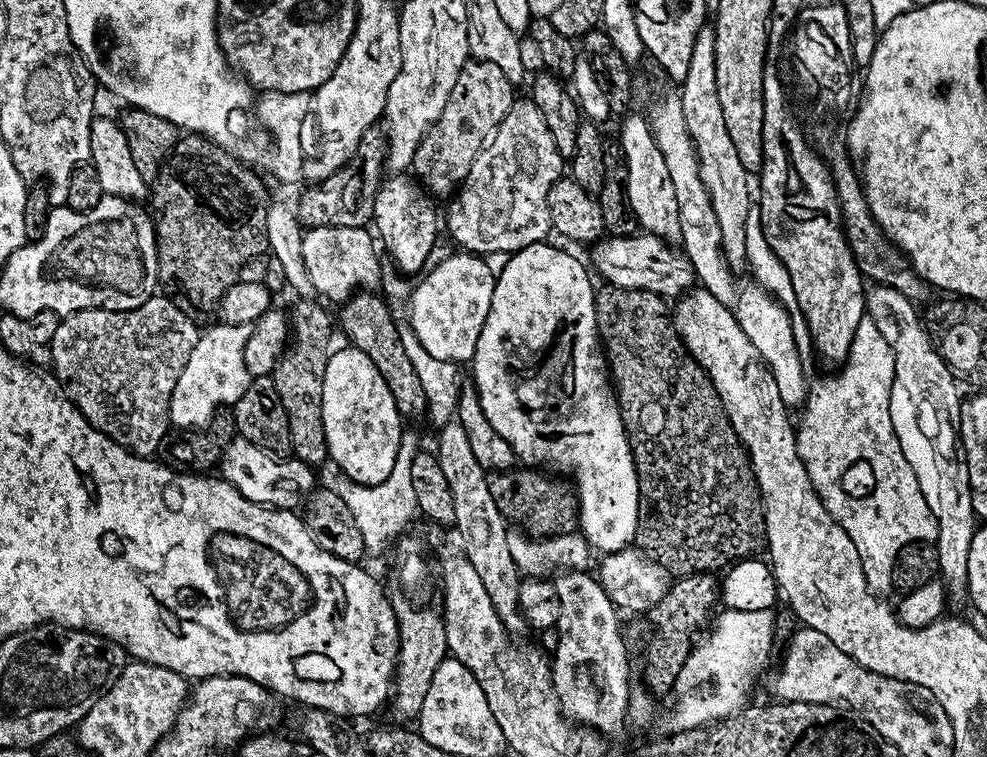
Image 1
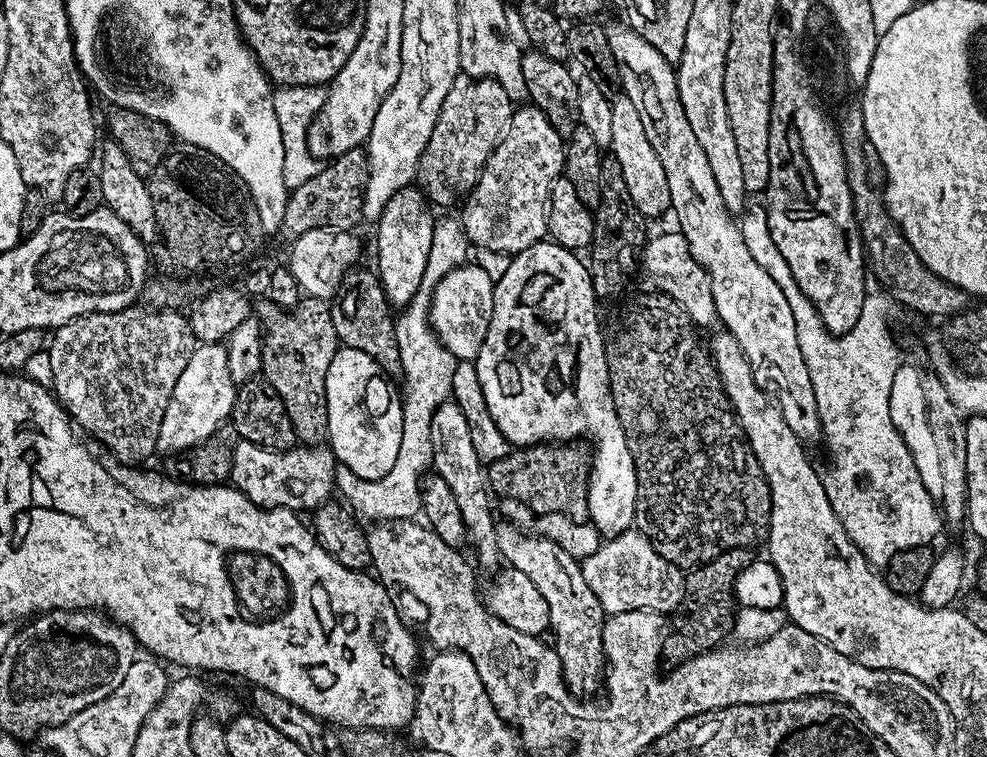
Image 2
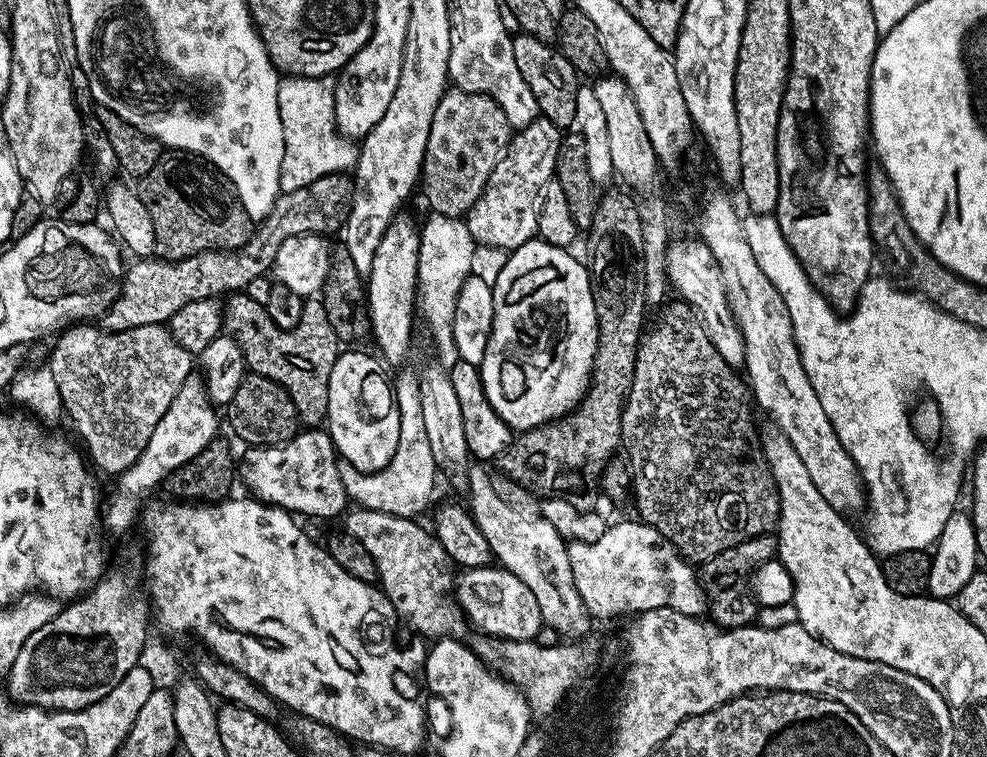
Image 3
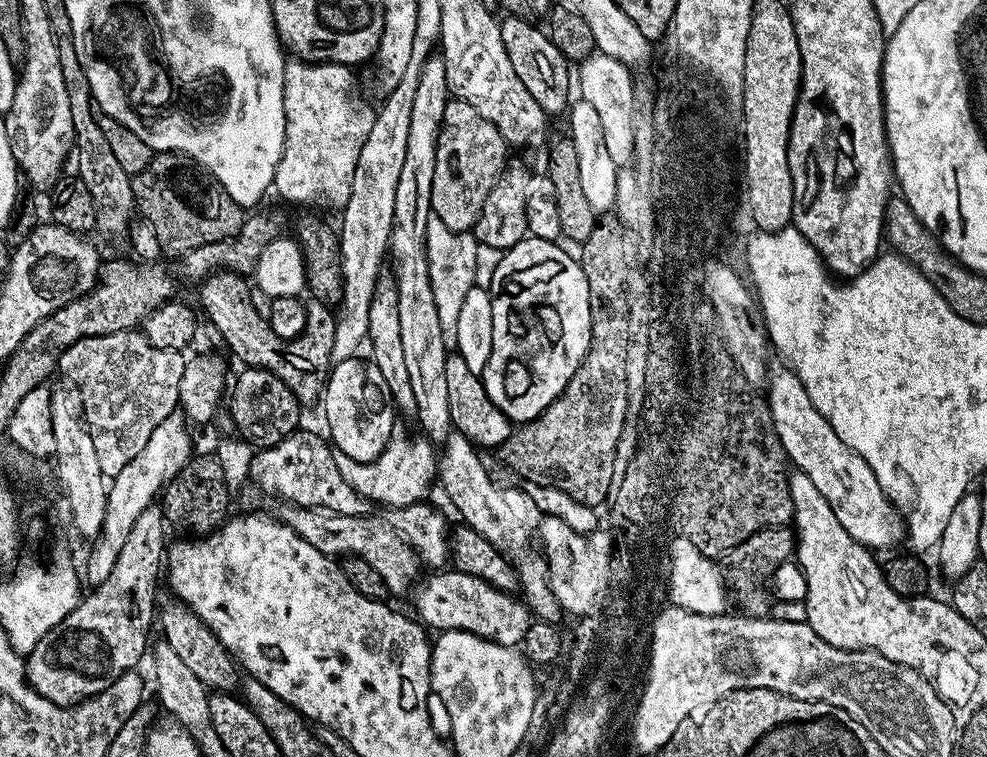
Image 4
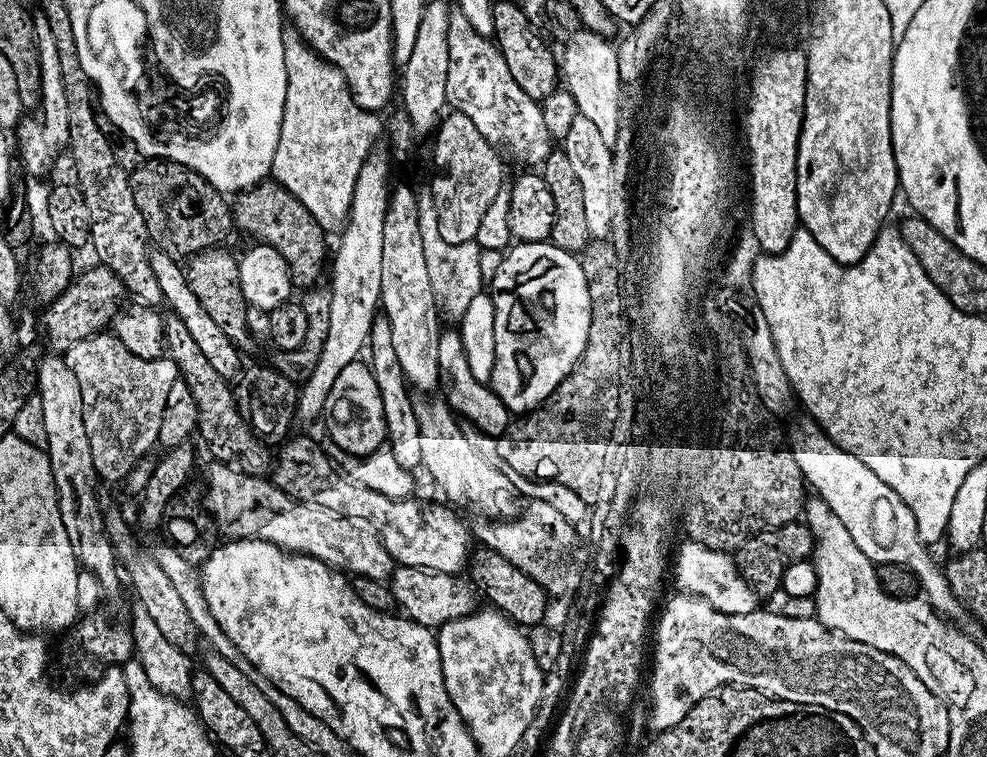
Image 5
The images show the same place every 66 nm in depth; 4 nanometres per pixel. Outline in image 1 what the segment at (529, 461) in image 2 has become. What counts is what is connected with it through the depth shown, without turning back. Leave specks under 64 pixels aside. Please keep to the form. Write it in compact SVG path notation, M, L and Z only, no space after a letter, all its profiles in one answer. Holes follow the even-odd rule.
M516 466L511 470L496 470L489 475L490 495L505 520L521 524L523 531L533 538L561 536L577 531L580 501L567 479L557 478L532 466Z

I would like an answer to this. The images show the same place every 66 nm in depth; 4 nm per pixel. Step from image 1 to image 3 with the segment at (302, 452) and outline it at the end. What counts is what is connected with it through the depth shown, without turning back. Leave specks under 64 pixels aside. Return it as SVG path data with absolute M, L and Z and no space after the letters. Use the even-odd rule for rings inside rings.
M241 290L229 295L227 300L227 323L244 324L240 328L240 334L238 333L238 341L247 367L255 375L268 376L278 382L278 386L282 386L282 390L290 394L290 402L294 402L294 410L300 415L301 425L323 425L328 419L330 370L334 370L334 362L342 351L342 341L338 334L334 334L334 326L330 326L323 299L305 299L302 318L298 326L290 330L274 326L264 305L254 302L254 298L250 298L247 291Z

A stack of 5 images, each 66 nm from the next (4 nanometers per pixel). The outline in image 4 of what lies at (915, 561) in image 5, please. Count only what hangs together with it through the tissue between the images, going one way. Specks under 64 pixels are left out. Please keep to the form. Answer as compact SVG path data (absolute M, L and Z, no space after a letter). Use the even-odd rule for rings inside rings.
M773 363L768 370L767 388L768 409L785 457L794 465L795 471L806 474L806 478L818 486L818 494L830 502L830 510L834 510L834 518L842 522L842 530L869 550L892 548L899 540L903 541L906 536L903 516L878 486L874 470L870 470L867 462L834 434L834 426L814 410L814 402L810 402L810 394L806 394L798 374L783 363Z

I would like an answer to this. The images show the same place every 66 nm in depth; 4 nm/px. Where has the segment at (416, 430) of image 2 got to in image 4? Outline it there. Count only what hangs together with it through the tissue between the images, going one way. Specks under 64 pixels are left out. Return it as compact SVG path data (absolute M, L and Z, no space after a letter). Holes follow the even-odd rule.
M393 434L388 445L380 451L377 460L361 462L342 454L342 450L332 448L334 466L338 466L338 474L350 482L350 486L359 496L365 496L373 505L385 504L388 510L405 508L411 504L419 504L437 479L437 453L432 453L433 441L427 438L411 440L408 436Z

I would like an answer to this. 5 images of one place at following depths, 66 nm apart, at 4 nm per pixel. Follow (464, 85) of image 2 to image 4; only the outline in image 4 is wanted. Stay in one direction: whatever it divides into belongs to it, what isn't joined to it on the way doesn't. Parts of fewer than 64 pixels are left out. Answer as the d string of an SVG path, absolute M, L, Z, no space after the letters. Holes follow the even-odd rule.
M449 99L436 139L436 165L430 190L432 215L440 218L450 231L471 233L490 190L506 167L504 159L508 152L510 146L502 134L486 118L482 118L470 102Z

